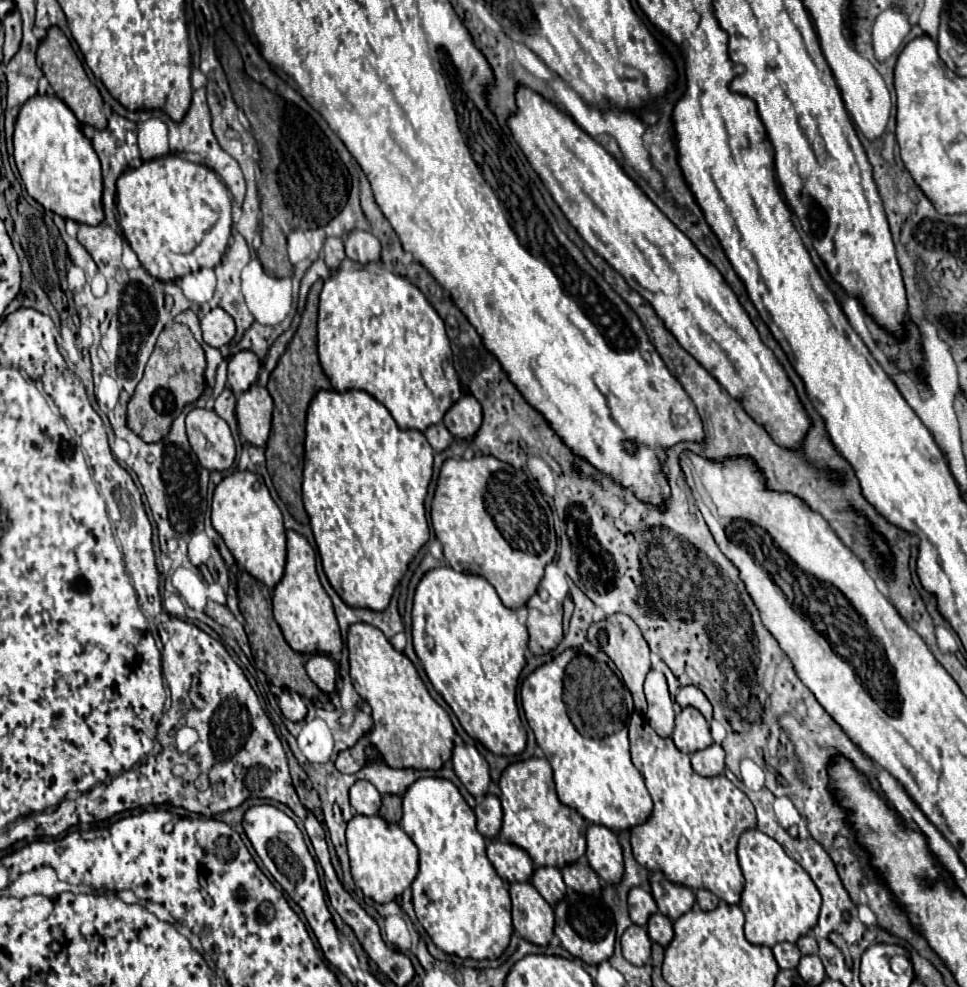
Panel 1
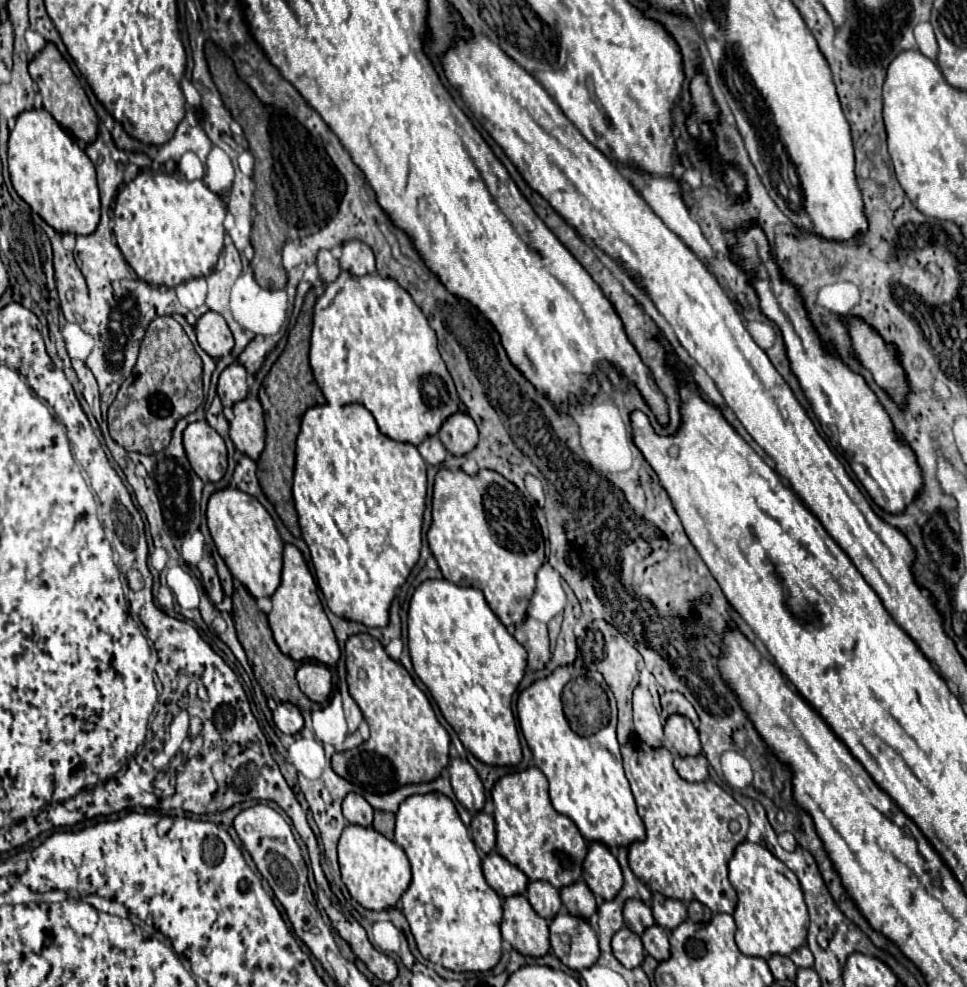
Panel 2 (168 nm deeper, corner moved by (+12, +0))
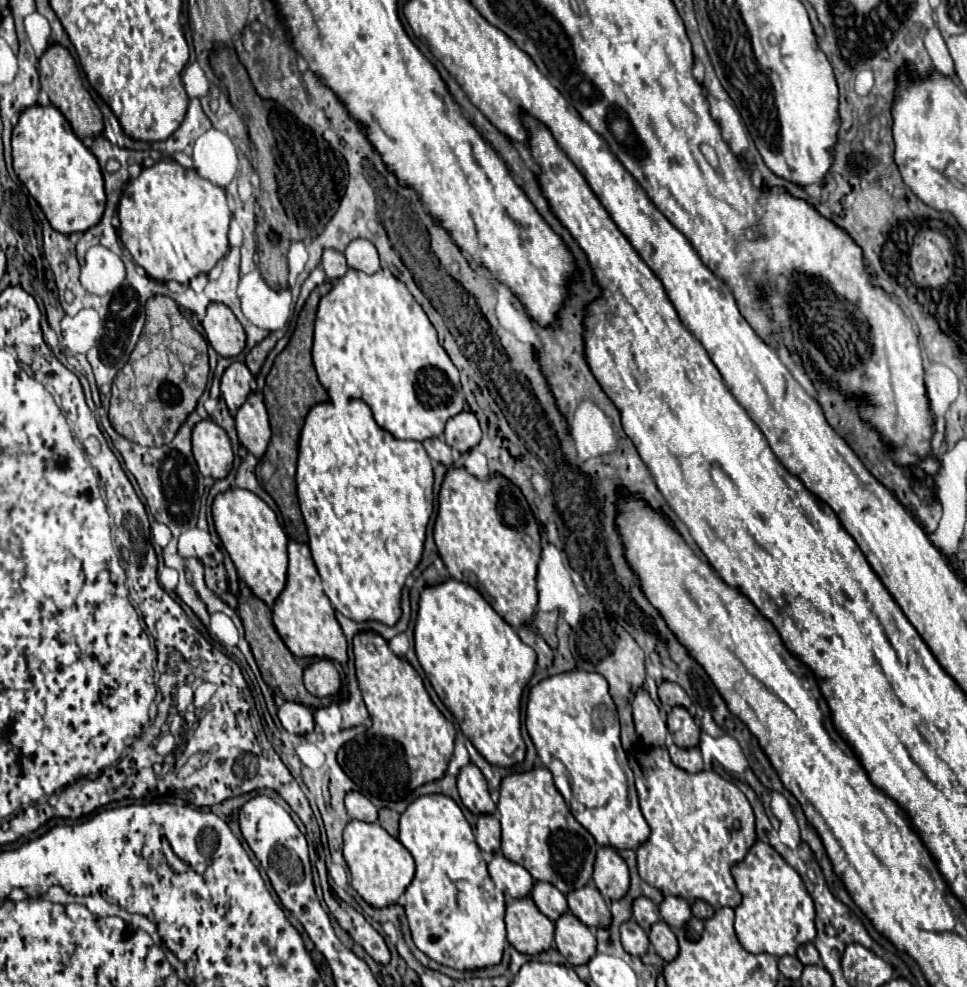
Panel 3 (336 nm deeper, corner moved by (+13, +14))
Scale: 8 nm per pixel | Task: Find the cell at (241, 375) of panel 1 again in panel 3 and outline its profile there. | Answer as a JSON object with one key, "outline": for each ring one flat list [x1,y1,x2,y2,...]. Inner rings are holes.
{"outline":[[232,362,220,380,220,390,222,390,222,398,228,404,230,414,236,414,236,410,244,404,246,396,250,394,250,380,252,374,246,368,244,362]]}

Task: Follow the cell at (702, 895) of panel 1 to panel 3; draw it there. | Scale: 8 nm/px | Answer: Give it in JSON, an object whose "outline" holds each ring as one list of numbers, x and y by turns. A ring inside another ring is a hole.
{"outline":[[696,900,696,902,692,904,692,914,694,914,696,918,710,918,710,916,714,914,714,908,712,908,708,902,704,902,704,900]]}

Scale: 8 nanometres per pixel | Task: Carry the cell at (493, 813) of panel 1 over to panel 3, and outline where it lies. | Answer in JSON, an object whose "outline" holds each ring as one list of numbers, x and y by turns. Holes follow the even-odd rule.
{"outline":[[480,814,474,834,484,852,496,852,500,848,500,822,496,814]]}

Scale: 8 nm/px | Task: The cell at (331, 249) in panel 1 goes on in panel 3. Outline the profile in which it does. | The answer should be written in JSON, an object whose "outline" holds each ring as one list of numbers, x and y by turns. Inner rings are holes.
{"outline":[[330,248,324,250,320,264,322,264,322,268,324,268,324,272,326,272,326,276,330,280,336,280,336,278,344,276,346,270,348,270,348,264,346,264,344,254,338,252,338,250,330,250]]}

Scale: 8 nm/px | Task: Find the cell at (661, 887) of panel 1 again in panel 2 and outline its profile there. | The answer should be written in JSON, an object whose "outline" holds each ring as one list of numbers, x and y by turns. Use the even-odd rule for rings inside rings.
{"outline":[[653,894,651,910,653,910,655,922,667,932,675,930,681,922,687,920,687,906,679,900,667,898,663,894]]}

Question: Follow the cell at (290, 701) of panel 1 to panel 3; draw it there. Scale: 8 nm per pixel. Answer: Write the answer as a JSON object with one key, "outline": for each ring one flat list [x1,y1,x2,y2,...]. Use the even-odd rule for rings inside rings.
{"outline":[[290,700,282,702,282,706,278,708,278,718,282,726,292,734,306,734,306,732,312,732,314,728,312,710,298,702,290,702]]}

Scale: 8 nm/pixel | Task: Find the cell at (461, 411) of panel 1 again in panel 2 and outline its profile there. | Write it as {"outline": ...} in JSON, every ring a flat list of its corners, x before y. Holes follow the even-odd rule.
{"outline":[[457,412,441,426,439,438,453,456,463,456,477,446,479,432,469,414]]}

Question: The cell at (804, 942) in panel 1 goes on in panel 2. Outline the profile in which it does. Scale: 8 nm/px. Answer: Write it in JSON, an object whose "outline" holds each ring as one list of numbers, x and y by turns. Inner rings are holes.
{"outline":[[801,946,799,950,795,950,791,954,791,960,795,962,797,968,811,968,813,966,813,954,811,954,811,950,807,946]]}

